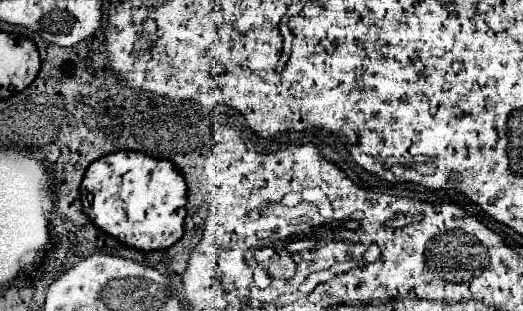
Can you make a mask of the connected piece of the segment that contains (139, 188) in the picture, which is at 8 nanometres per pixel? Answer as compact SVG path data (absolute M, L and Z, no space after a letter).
M116 151L114 155L104 155L96 159L84 179L82 179L82 205L88 217L108 235L120 239L122 243L142 249L166 249L174 245L184 233L184 215L186 215L186 201L188 201L188 185L178 169L168 159L154 159L142 155L138 151Z

